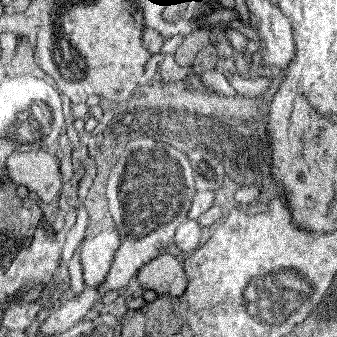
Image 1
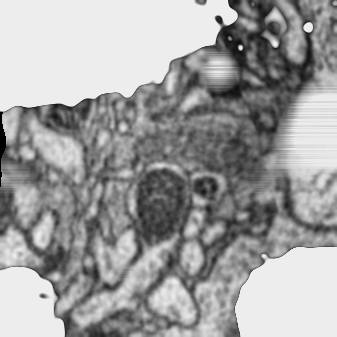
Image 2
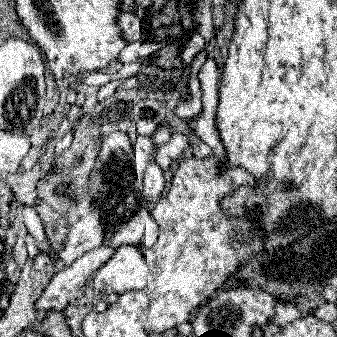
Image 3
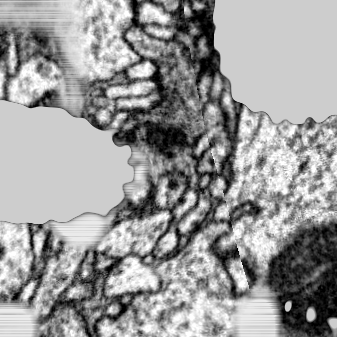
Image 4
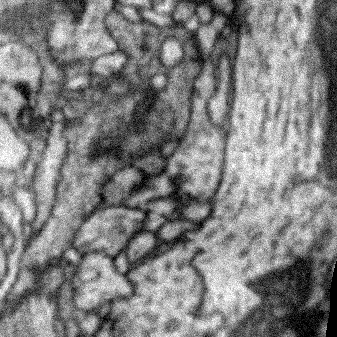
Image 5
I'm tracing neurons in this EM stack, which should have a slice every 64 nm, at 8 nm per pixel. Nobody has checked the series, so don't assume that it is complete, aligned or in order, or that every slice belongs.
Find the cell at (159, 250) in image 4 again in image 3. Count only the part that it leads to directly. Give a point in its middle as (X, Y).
(155, 181)

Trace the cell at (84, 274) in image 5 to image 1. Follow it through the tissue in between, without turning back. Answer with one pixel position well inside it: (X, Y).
(164, 275)

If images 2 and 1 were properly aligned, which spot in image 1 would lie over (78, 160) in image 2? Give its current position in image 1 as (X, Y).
(47, 174)

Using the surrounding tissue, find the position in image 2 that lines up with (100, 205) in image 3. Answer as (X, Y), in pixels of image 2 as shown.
(143, 213)

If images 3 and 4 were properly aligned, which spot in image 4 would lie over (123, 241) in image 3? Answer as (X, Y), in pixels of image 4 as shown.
(136, 254)

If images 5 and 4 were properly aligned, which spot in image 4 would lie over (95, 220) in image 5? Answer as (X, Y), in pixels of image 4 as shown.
(123, 224)

